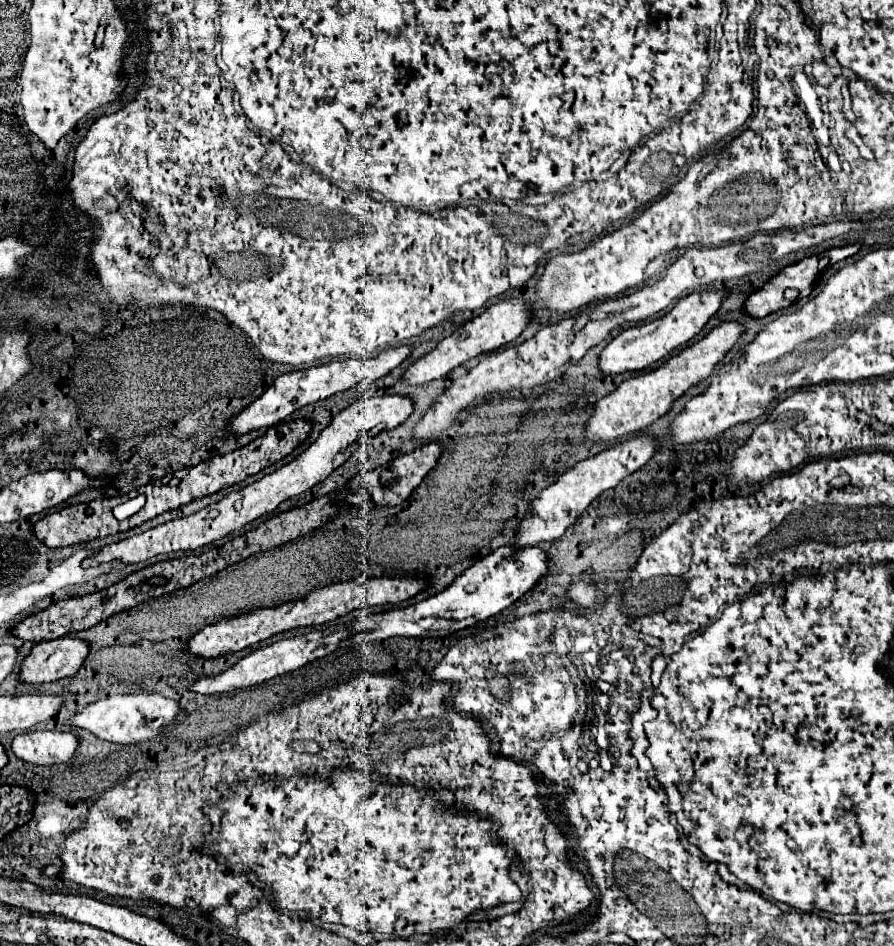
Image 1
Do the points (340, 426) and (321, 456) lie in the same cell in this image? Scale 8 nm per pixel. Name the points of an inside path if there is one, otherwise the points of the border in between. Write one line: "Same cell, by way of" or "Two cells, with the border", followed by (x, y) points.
Same cell, by way of (333, 441)

